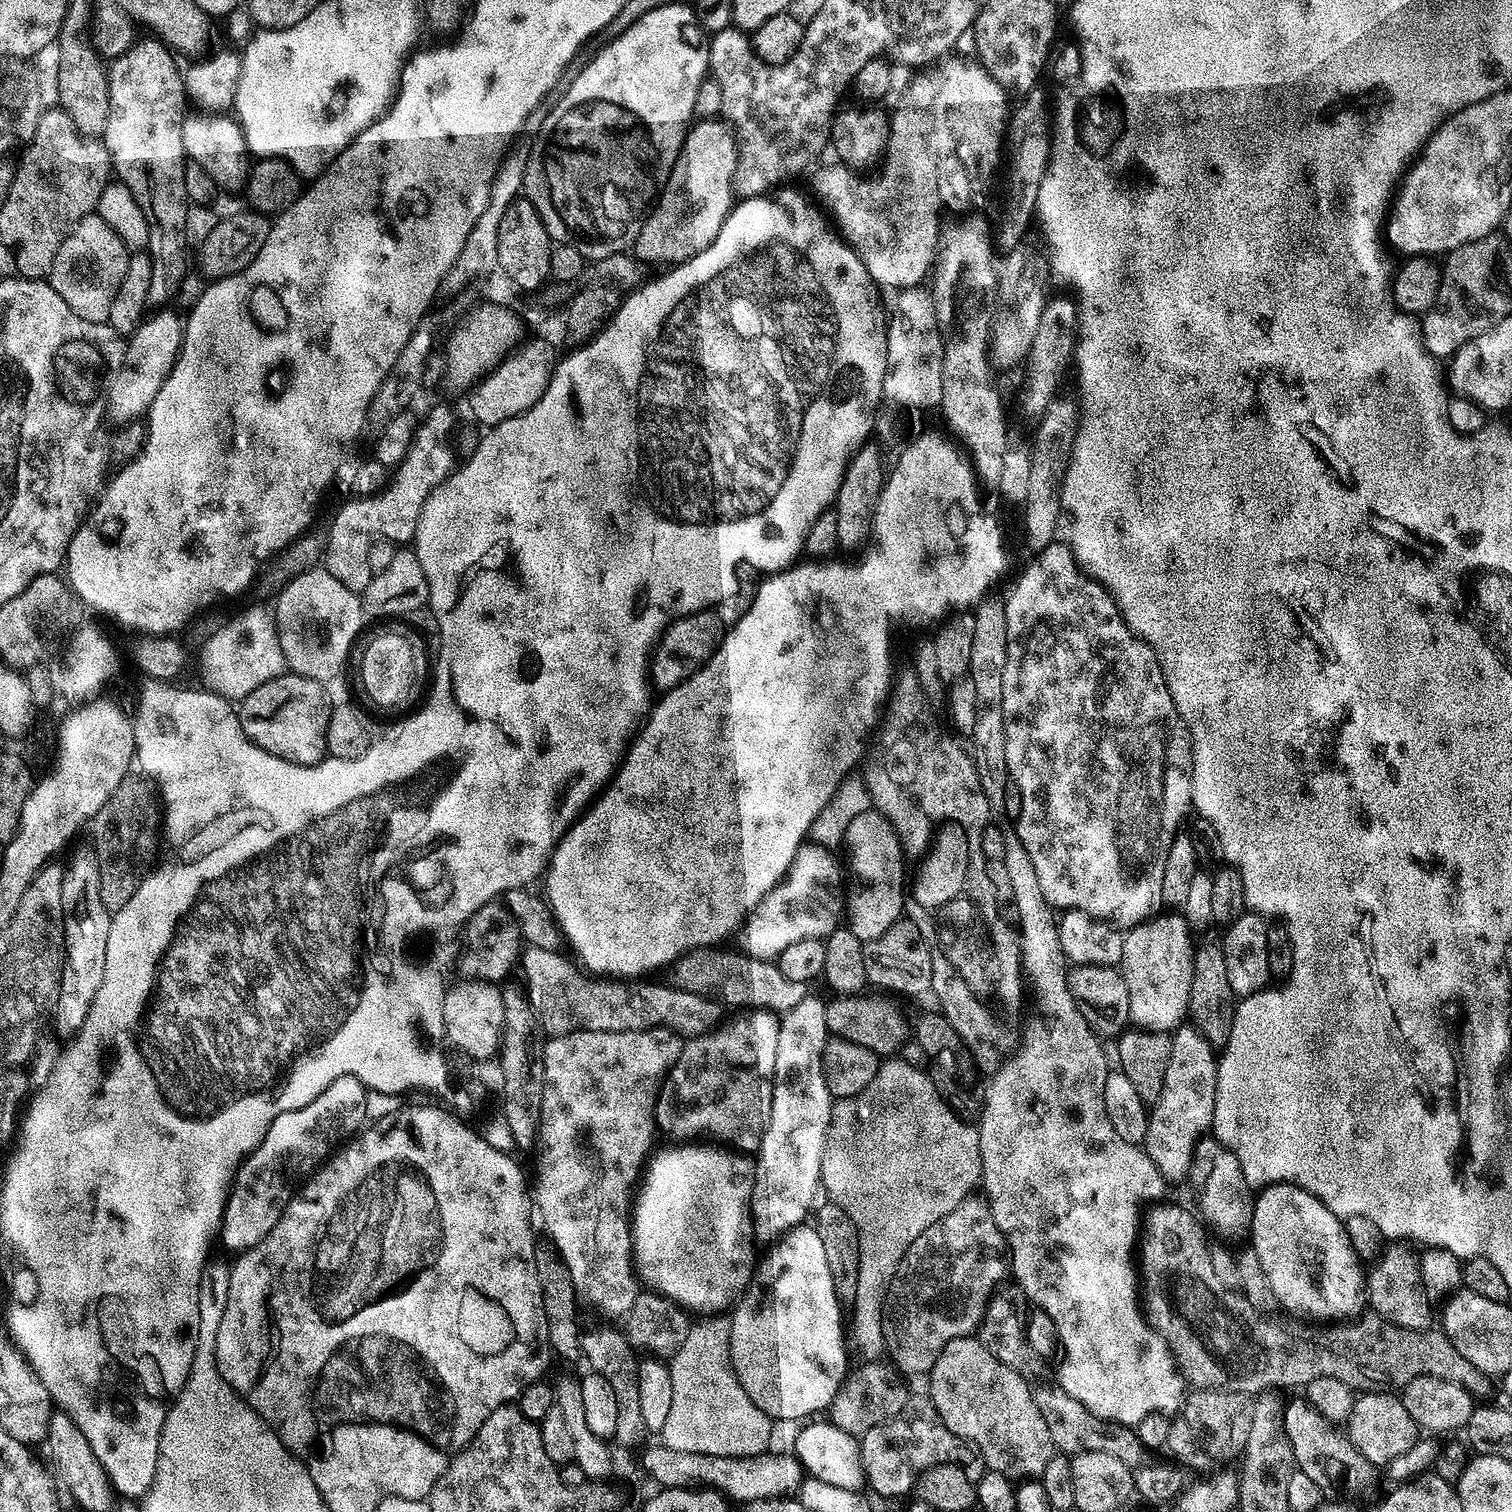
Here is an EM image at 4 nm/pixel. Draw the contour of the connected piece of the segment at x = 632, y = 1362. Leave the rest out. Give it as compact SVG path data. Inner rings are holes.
M619 1327L592 1328L589 1332L587 1329L581 1335L580 1350L583 1359L588 1359L587 1367L606 1378L610 1390L614 1390L614 1398L618 1398L618 1430L614 1437L615 1443L620 1443L624 1448L639 1449L645 1443L643 1440L649 1439L650 1433L645 1420L642 1419L638 1398L638 1356L629 1344L628 1337Z

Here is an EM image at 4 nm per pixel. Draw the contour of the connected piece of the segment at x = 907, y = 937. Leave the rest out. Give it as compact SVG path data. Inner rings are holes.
M901 918L878 940L865 943L866 978L874 989L897 992L900 996L928 996L932 990L932 959L928 943L920 936L918 926Z

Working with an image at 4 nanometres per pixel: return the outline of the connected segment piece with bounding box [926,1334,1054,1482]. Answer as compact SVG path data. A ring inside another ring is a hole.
M975 1335L959 1336L950 1342L938 1354L931 1372L927 1373L927 1399L932 1401L934 1410L938 1410L940 1423L946 1426L965 1444L971 1446L985 1460L987 1467L998 1474L1006 1474L1013 1481L1025 1478L1038 1478L1046 1470L1046 1462L1054 1454L1054 1445L1050 1430L1046 1430L1046 1418L1038 1410L1032 1397L1033 1385L1027 1384L1025 1377L1010 1366L998 1362L990 1350Z

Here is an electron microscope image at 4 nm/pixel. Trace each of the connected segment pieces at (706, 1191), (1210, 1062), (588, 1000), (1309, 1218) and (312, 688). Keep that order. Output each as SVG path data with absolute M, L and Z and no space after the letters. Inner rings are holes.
M696 1146L685 1147L688 1148L685 1152L658 1153L659 1151L657 1151L655 1155L651 1157L650 1168L652 1164L652 1173L650 1173L649 1176L647 1173L647 1175L643 1177L642 1183L639 1185L638 1195L634 1200L634 1215L630 1220L632 1226L632 1244L634 1247L634 1267L638 1273L639 1279L643 1281L651 1291L659 1292L661 1295L667 1296L669 1300L675 1301L676 1304L679 1304L682 1308L689 1310L691 1313L720 1314L725 1310L731 1309L736 1301L744 1295L748 1285L752 1283L752 1277L754 1275L752 1252L748 1249L750 1236L746 1231L750 1224L748 1203L752 1197L752 1174L754 1164L751 1159L748 1159L742 1154L738 1154L736 1155L737 1157L734 1158L726 1153L729 1152L726 1150L724 1150L724 1153L703 1152L700 1148L692 1147Z
M1181 1026L1171 1033L1170 1062L1166 1066L1166 1082L1157 1104L1151 1105L1148 1129L1143 1145L1148 1156L1158 1166L1165 1181L1184 1180L1192 1165L1194 1146L1211 1129L1218 1052L1195 1026Z
M527 945L519 953L518 959L518 972L520 970L521 974L524 975L524 988L528 991L528 997L526 997L526 1003L534 1017L535 1023L538 1025L539 1031L540 1028L545 1032L545 1037L551 1038L554 1036L566 1036L568 1034L574 1034L575 1032L625 1032L626 1030L644 1030L646 1028L656 1028L656 1027L666 1027L671 1028L673 1032L679 1033L682 1038L691 1038L694 1036L703 1036L705 1032L711 1032L717 1027L720 1023L720 1010L722 1010L721 1005L713 999L705 998L700 996L698 993L688 993L684 992L682 989L677 986L671 986L667 988L664 984L644 984L648 982L642 982L638 988L626 988L625 983L622 982L607 982L604 980L597 980L594 978L588 978L592 980L586 980L580 978L576 974L577 965L575 963L570 964L568 961L563 960L559 956L559 951L552 951L550 949L539 949L538 946Z
M1270 1184L1266 1188L1261 1188L1255 1193L1252 1202L1252 1227L1250 1229L1250 1237L1252 1236L1251 1251L1258 1254L1258 1258L1262 1262L1262 1270L1266 1270L1266 1278L1270 1282L1270 1287L1274 1290L1274 1298L1277 1305L1281 1309L1285 1308L1285 1313L1291 1314L1296 1318L1311 1317L1316 1322L1344 1322L1349 1318L1355 1317L1357 1313L1365 1307L1366 1304L1366 1272L1362 1267L1360 1255L1354 1250L1354 1246L1350 1246L1350 1238L1346 1238L1346 1230L1344 1229L1344 1220L1335 1216L1328 1207L1318 1198L1314 1198L1314 1194L1310 1194L1306 1190L1302 1190L1293 1184Z
M285 674L265 682L239 701L242 730L262 750L278 758L295 764L319 764L328 750L326 726L332 713L332 704L324 688L319 680L295 674Z

